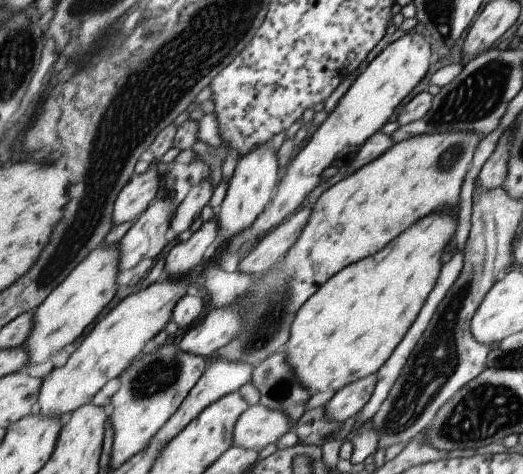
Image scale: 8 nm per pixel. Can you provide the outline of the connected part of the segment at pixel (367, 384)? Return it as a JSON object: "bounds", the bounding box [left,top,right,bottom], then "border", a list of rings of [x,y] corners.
{"bounds":[324,372,376,423],"border":[[[373,372],[344,385],[324,405],[326,416],[343,423],[368,402],[375,384],[376,372]]]}

